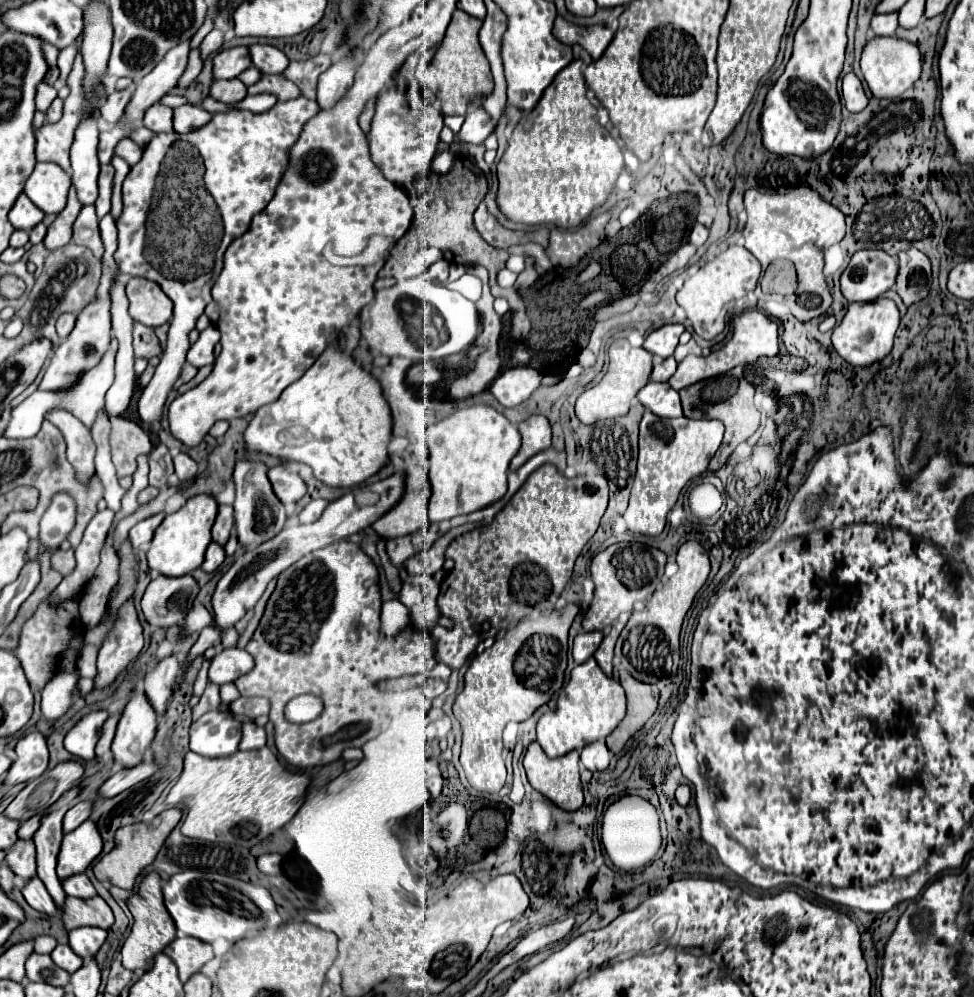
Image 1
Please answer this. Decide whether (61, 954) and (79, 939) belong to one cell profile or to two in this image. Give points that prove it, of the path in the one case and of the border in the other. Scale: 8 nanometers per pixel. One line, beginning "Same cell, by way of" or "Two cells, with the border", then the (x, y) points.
Two cells, with the border (69, 944), (70, 948), (72, 948), (72, 950), (74, 950), (74, 952), (78, 954), (78, 956), (81, 956), (85, 961)

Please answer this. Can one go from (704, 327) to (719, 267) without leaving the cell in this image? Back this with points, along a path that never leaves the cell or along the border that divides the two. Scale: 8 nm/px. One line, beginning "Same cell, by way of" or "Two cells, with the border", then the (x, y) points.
Same cell, by way of (715, 295)

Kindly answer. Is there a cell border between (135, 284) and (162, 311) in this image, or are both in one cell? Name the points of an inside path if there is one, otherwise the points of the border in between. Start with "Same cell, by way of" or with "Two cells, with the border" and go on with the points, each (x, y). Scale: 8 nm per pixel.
Same cell, by way of (148, 297)

